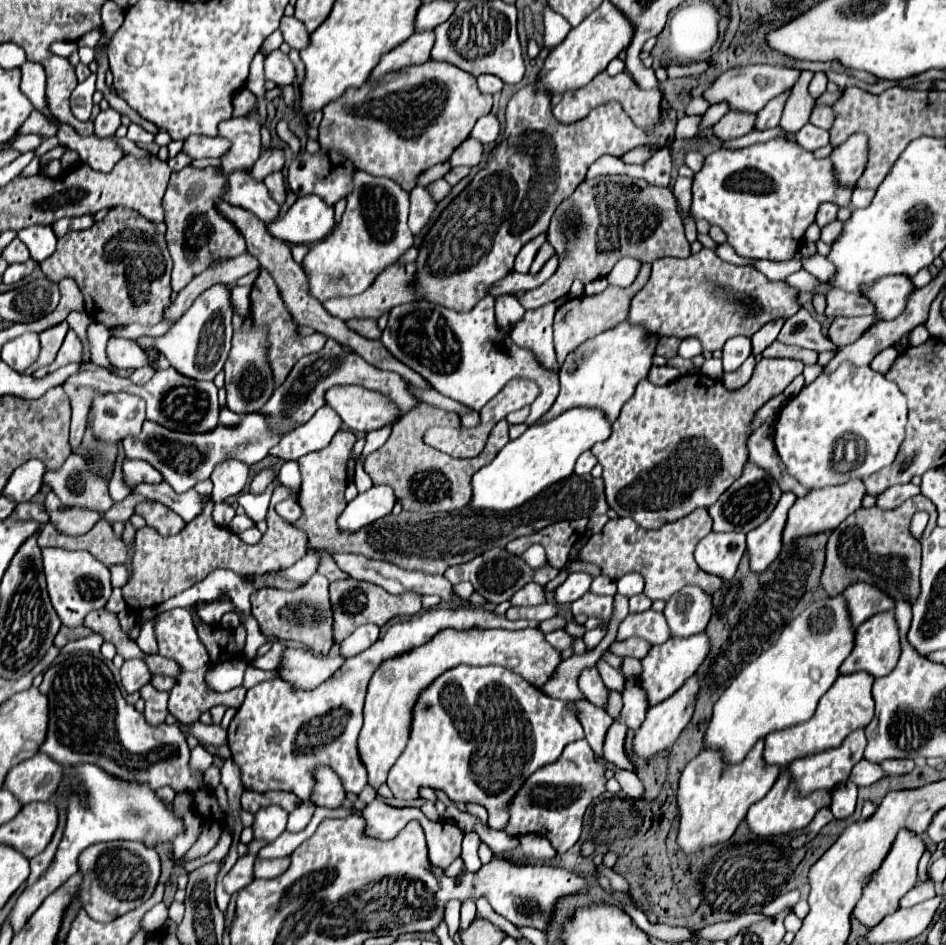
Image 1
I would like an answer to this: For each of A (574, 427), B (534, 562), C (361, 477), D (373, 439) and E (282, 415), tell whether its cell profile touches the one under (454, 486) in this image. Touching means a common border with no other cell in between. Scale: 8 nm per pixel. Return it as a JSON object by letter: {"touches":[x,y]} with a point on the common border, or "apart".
{"A":{"touches":[478,469]},"B":"apart","C":{"touches":[366,471]},"D":{"touches":[383,443]},"E":{"touches":[410,410]}}

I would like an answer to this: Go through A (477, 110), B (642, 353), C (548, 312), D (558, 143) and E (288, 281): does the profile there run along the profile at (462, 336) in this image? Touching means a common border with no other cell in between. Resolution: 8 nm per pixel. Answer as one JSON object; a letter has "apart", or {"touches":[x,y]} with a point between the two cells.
{"A":"apart","B":{"touches":[556,396]},"C":{"touches":[533,352]},"D":{"touches":[449,307]},"E":{"touches":[406,364]}}

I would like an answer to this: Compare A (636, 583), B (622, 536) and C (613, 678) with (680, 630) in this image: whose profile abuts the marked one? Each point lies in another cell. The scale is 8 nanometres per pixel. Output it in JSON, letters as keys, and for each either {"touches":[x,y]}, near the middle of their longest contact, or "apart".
{"A":"apart","B":{"touches":[690,585]},"C":"apart"}

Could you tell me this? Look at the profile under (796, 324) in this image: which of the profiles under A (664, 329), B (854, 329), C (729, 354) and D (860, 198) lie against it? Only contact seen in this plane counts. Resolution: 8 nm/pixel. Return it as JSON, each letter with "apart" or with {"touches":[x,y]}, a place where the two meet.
{"A":{"touches":[793,313]},"B":{"touches":[832,341]},"C":"apart","D":"apart"}

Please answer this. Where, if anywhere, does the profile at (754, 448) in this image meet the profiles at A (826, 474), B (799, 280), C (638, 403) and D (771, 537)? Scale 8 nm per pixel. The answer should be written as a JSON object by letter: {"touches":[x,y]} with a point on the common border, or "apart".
{"A":{"touches":[782,461]},"B":"apart","C":{"touches":[746,446]},"D":{"touches":[791,492]}}

